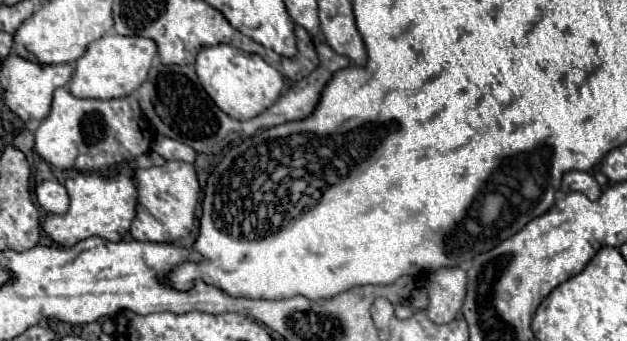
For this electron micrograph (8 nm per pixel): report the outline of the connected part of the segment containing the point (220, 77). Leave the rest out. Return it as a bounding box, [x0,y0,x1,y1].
[196,44,282,120]

